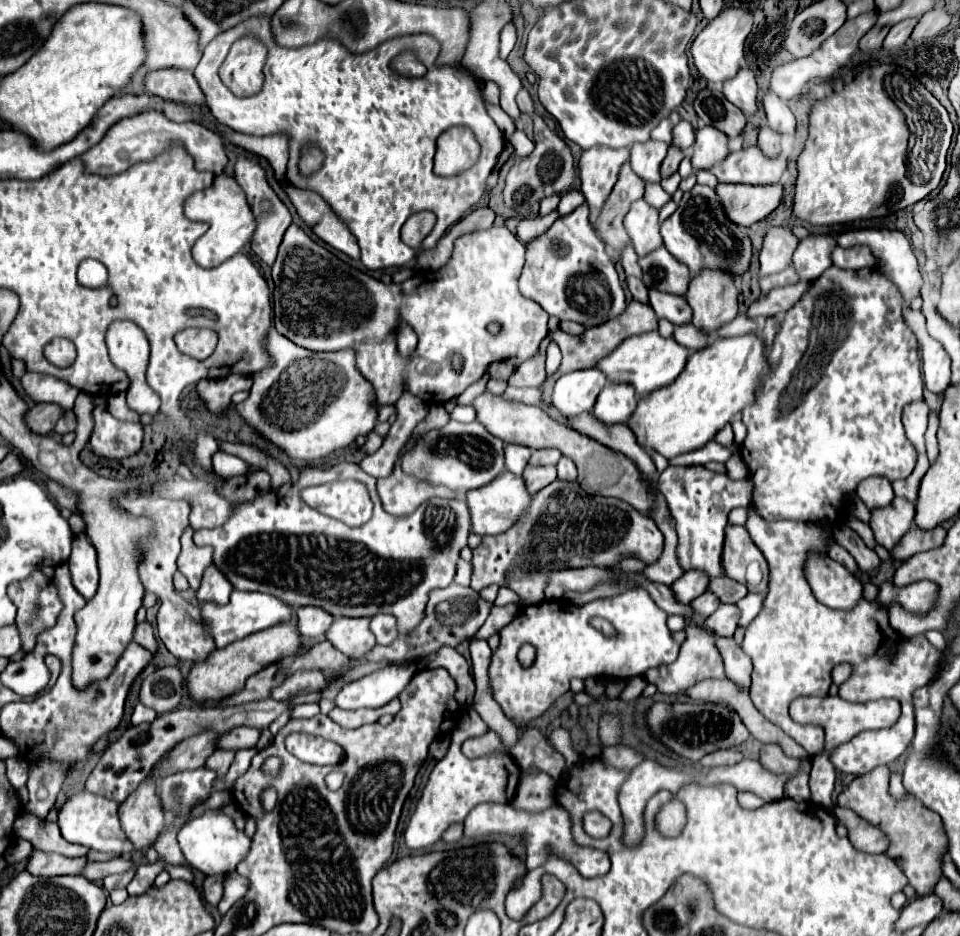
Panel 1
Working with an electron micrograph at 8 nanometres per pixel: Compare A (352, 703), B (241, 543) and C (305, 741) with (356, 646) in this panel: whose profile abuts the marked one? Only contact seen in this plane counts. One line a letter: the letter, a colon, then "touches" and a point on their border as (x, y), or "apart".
A: apart
B: touches (352, 616)
C: apart

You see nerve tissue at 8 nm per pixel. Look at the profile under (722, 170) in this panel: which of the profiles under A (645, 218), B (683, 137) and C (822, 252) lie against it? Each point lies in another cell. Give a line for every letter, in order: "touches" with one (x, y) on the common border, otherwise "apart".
A: apart
B: apart
C: apart

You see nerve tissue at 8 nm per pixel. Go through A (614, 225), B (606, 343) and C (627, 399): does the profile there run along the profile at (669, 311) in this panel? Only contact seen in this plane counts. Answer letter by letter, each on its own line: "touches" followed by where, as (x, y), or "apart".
A: apart
B: touches (653, 310)
C: apart

